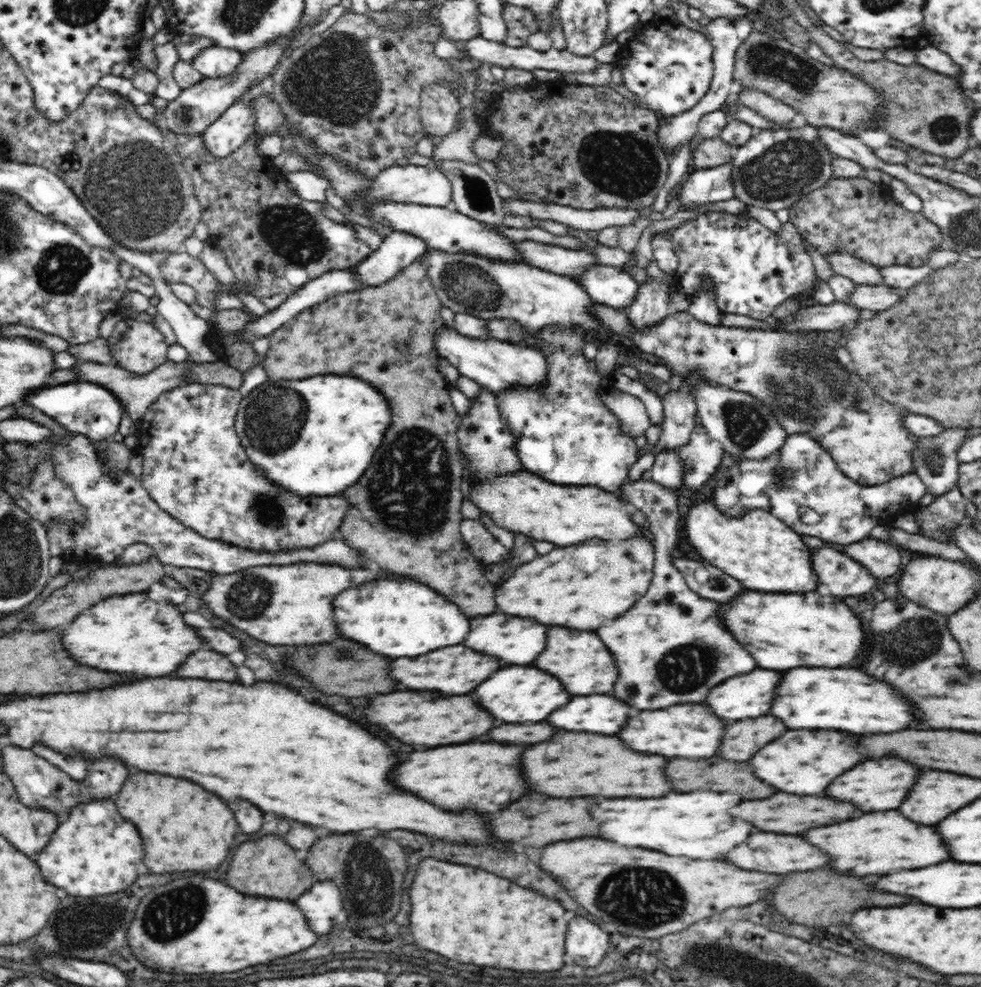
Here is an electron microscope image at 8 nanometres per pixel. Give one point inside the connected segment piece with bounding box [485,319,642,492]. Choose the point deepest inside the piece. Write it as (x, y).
(565, 433)

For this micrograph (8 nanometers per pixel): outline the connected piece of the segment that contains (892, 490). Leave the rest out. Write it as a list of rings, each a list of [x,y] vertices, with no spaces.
[[[801,432],[788,436],[786,444],[766,460],[742,460],[728,469],[708,492],[715,506],[728,514],[760,508],[778,517],[794,532],[820,538],[839,549],[870,537],[880,518],[898,514],[928,494],[914,472],[879,485],[861,485],[845,475],[832,455],[814,437]]]

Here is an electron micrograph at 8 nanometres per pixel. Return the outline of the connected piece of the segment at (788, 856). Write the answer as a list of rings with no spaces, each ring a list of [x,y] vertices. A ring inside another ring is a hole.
[[[758,832],[752,834],[742,846],[738,846],[734,854],[730,854],[730,862],[746,870],[788,874],[788,872],[806,872],[806,870],[824,868],[826,864],[830,864],[830,856],[826,856],[826,852],[818,852],[818,848],[814,848],[808,840],[804,842],[802,836],[780,836],[774,832]]]

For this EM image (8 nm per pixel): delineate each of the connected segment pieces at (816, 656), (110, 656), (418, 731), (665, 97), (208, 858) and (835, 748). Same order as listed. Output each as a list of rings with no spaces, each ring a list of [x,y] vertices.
[[[748,592],[734,604],[724,606],[724,620],[746,650],[758,660],[760,668],[766,670],[790,670],[790,668],[854,668],[862,644],[866,644],[866,628],[860,618],[834,596],[818,596],[816,592],[806,594],[758,594]]]
[[[144,592],[104,600],[84,612],[72,626],[64,630],[64,646],[82,664],[100,670],[132,674],[132,676],[162,676],[180,668],[188,656],[204,648],[204,636],[186,626],[184,614],[168,600],[152,600]]]
[[[396,692],[388,696],[374,698],[368,708],[370,722],[378,724],[388,734],[396,736],[408,744],[424,746],[446,746],[446,744],[464,744],[476,740],[498,724],[492,716],[486,716],[470,696],[446,696],[440,692]]]
[[[641,26],[648,30],[642,42],[628,42],[626,54],[620,54],[624,85],[642,98],[644,104],[662,114],[684,113],[694,108],[706,96],[713,79],[713,46],[706,35],[696,36],[694,31],[682,26]]]
[[[132,772],[114,802],[120,814],[138,826],[146,846],[144,862],[154,874],[218,866],[228,856],[232,834],[238,830],[230,806],[220,796],[214,796],[214,792],[198,788],[192,780],[158,776],[156,772]]]
[[[788,730],[782,738],[764,746],[750,764],[766,784],[792,794],[818,796],[826,794],[826,788],[842,776],[842,772],[848,772],[854,764],[862,762],[862,752],[858,752],[858,744],[854,744],[854,740],[856,738],[852,734],[838,730]]]

